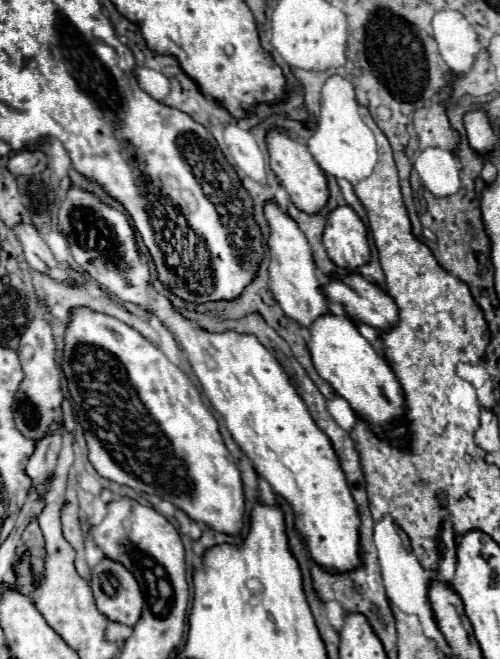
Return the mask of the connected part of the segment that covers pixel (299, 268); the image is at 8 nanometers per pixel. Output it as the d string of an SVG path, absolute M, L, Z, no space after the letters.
M266 201L264 203L264 217L270 225L270 237L268 237L268 247L270 247L270 291L274 293L276 301L280 303L282 311L298 321L304 327L310 327L312 321L324 313L328 313L328 303L322 293L322 283L316 277L316 263L312 259L312 251L308 249L308 241L304 233L300 231L298 223L280 209L276 201Z

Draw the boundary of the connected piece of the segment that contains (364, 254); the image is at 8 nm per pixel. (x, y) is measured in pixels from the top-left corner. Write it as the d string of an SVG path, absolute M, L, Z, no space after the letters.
M340 205L326 215L322 241L328 257L336 263L336 267L352 271L370 259L366 227L356 211L348 205Z

